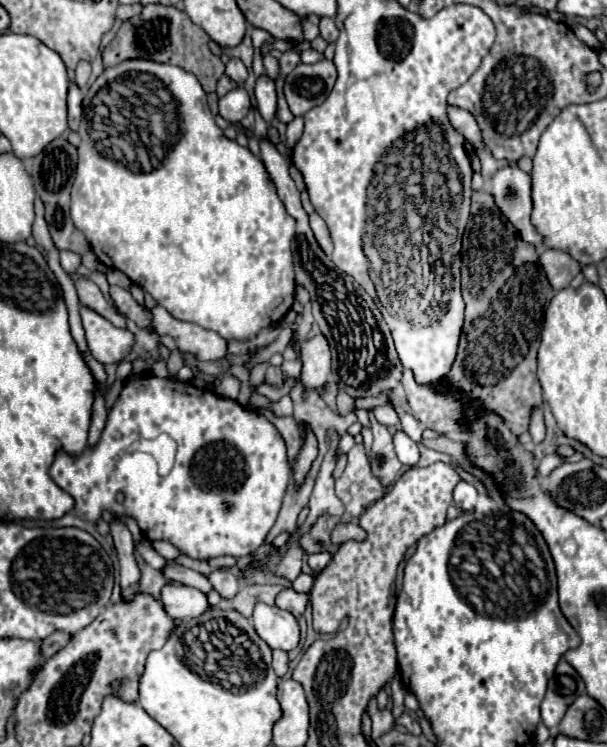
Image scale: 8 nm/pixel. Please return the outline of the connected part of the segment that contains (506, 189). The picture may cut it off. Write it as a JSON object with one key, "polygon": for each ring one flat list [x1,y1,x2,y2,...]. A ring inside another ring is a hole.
{"polygon":[[504,167,492,177,492,195,500,211,520,231,520,237,534,247,542,245,540,233,530,223,532,197,530,197,530,175,518,167]]}

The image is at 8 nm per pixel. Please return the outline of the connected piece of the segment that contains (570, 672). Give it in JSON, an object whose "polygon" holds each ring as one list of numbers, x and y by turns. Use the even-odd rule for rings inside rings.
{"polygon":[[562,659,556,665,554,677,548,681,546,697,540,705,540,717,546,727,556,727,560,719,564,717,568,705,584,693,584,681,576,673,572,665,568,665,566,659]]}

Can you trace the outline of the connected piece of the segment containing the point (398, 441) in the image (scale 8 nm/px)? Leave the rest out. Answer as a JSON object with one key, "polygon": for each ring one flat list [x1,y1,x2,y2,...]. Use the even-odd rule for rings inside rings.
{"polygon":[[404,431,394,433,394,445,396,445,396,455,402,461,402,465,414,467,418,463,418,459,420,459,418,445]]}

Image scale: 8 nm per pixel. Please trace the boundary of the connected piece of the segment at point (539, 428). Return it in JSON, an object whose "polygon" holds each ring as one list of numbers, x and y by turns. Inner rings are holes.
{"polygon":[[541,408,535,409,529,425,529,433,534,442,542,442,546,436,546,427,542,419,543,412]]}

